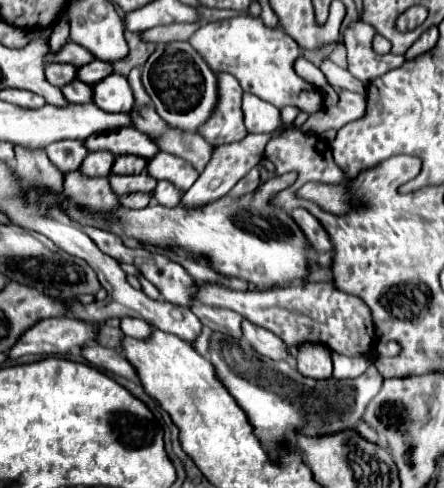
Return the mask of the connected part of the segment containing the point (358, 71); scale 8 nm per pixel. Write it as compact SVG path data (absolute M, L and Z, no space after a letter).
M363 21L351 23L345 29L349 71L363 83L369 83L369 79L385 75L389 69L397 69L405 61L405 57L401 57L401 55L375 53L371 47L373 35L375 35L375 29Z

